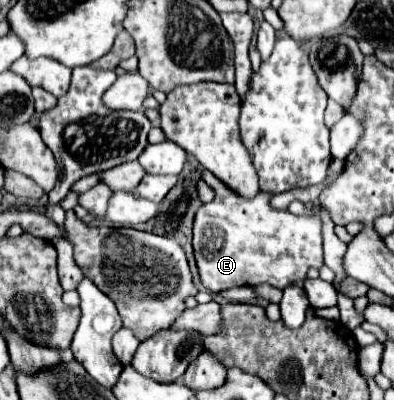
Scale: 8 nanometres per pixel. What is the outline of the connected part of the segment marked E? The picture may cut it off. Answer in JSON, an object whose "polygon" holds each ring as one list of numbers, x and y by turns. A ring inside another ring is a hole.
{"polygon":[[202,169,202,179,216,191,214,201,204,203,194,219,194,255,202,285,212,293,222,293,238,285,268,283,278,289,302,283,310,267,324,265,322,255,322,217,292,215,288,209,274,209,268,191,258,191,256,197,244,199,234,189,224,185,210,171]]}

